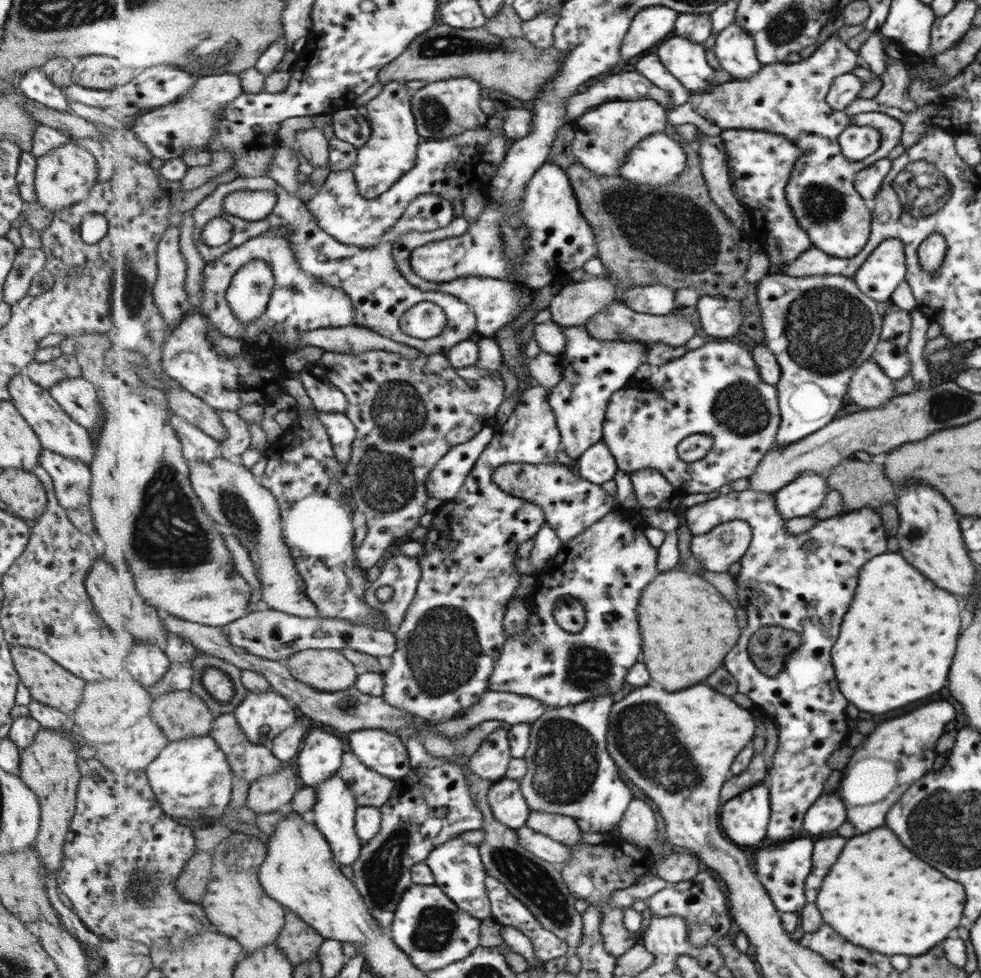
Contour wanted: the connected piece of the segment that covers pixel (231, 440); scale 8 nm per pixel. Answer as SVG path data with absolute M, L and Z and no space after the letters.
M217 411L223 421L223 426L227 429L227 435L229 435L220 446L222 456L241 456L251 446L249 424L243 420L242 416L239 416L237 411Z

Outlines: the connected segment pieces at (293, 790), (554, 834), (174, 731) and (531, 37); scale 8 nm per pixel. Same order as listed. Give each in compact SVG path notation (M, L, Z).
M291 762L285 770L251 785L246 807L255 814L280 812L288 808L301 787L296 767Z
M532 811L527 826L556 842L564 843L569 848L583 844L583 832L579 828L579 823L571 816Z
M191 689L157 697L149 715L173 742L209 735L216 719L211 707Z
M550 8L541 12L537 18L524 21L524 37L537 48L551 48L555 44L554 30L561 16L561 8Z

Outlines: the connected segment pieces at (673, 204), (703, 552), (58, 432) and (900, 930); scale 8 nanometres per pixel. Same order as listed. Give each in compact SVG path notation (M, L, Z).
M566 124L563 128L559 129L556 141L554 142L548 162L557 163L559 166L566 169L567 176L570 177L571 184L574 185L576 195L582 213L586 216L586 219L592 224L596 236L598 238L598 258L603 261L603 264L610 272L611 280L615 279L615 285L621 286L621 288L637 288L637 286L649 286L655 283L669 286L673 291L679 291L685 288L699 288L703 289L703 293L710 297L723 297L723 300L730 300L733 302L739 302L743 306L743 314L745 314L745 321L741 325L742 333L753 338L755 342L764 344L766 339L765 328L763 328L763 322L761 322L761 308L759 308L759 296L757 296L756 283L749 284L747 278L745 278L745 272L749 268L749 262L751 262L751 244L749 243L750 232L742 227L735 226L734 222L723 212L723 209L719 206L713 205L714 198L710 195L709 186L706 183L705 177L702 173L702 158L699 154L700 144L698 141L693 141L693 144L685 143L681 141L684 149L688 152L688 161L685 170L679 175L677 180L674 180L667 186L651 186L650 184L637 184L631 180L618 176L599 176L596 172L591 172L588 168L585 168L574 155L572 151L572 142L576 137L573 124Z
M726 521L703 535L692 535L691 551L709 572L727 572L750 549L754 532L745 521Z
M19 372L9 379L7 390L8 400L22 416L21 418L27 422L29 428L33 430L33 434L39 439L42 448L68 459L79 459L85 464L91 462L95 441L93 432L73 422L51 398L47 388L41 388L38 384L31 382L23 372Z
M875 828L867 834L853 836L847 842L843 856L839 856L839 864L835 864L835 868L831 868L831 876L823 880L823 892L819 892L815 906L821 912L823 922L831 924L831 928L835 928L843 940L851 940L851 944L875 948L875 952L883 952L887 956L919 956L957 928L963 912L963 888L901 846L891 830Z

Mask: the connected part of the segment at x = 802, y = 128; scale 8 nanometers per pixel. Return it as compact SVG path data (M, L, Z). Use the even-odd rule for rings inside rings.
M832 34L806 59L794 63L765 64L751 78L726 82L717 86L711 94L692 95L690 98L694 111L717 125L722 131L749 129L776 132L786 136L802 150L800 158L796 160L792 167L788 184L785 187L786 200L800 227L805 229L810 237L812 246L829 256L842 259L857 255L866 246L869 242L869 224L872 223L869 222L869 210L863 206L863 199L853 184L854 176L862 168L869 166L876 160L886 158L887 153L899 142L902 134L902 125L899 124L899 121L890 116L885 116L882 112L865 112L858 116L847 116L844 111L832 109L826 103L825 98L827 92L830 91L830 84L839 75L853 72L858 59L857 54L847 48L845 43L841 42L839 36ZM851 125L872 126L880 134L879 148L858 161L851 161L843 156L841 146L838 144L838 136Z

